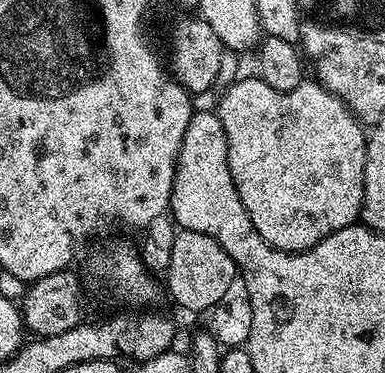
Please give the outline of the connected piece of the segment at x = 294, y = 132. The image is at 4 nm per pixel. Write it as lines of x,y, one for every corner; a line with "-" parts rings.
257,75
245,78
242,76
233,81
224,91
226,93
222,97
220,95
216,102
215,116
217,115
218,119
221,120
218,121
219,128
225,132
229,144
231,179
239,191
239,199
243,199
243,207
247,207
247,215
251,215
251,223
255,227
255,231
259,231
259,235
267,244
273,249
282,249
284,253
303,253
305,250
315,247
324,237
330,237
335,231
354,224
360,218
367,133
362,122
354,117
352,111
334,93
327,91
313,79
303,80
301,85
295,86
290,93
275,91
274,88
261,81

